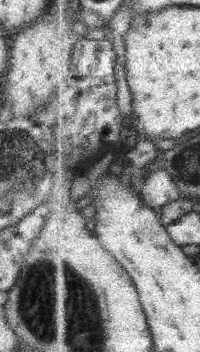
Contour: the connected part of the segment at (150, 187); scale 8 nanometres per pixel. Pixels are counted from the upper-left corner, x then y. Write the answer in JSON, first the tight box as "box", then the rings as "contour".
{"box":[141,170,181,210],"contour":[[[168,170],[152,172],[141,195],[156,210],[181,198],[180,187]]]}

